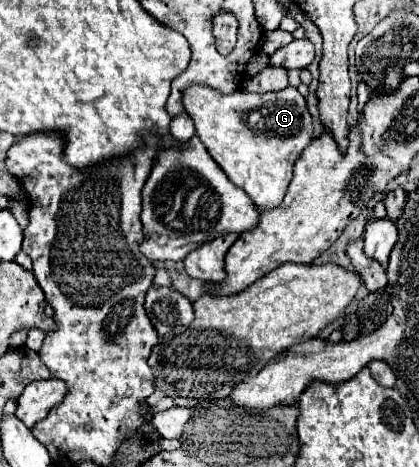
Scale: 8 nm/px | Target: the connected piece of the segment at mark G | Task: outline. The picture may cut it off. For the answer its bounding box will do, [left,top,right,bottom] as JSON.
[182,85,312,211]

